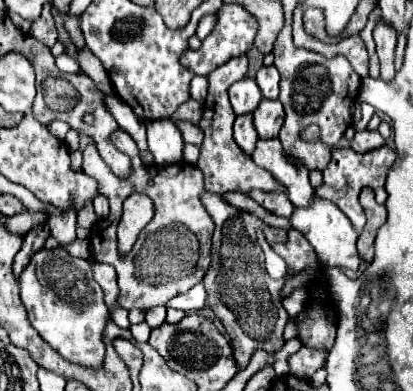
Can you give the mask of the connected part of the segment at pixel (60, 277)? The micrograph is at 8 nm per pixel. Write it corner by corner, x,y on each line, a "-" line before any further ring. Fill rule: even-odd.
41,248
31,256
27,268
23,268
19,286
31,326
53,350
81,366
99,366
103,362
105,346
101,336
109,310
87,260
71,258
65,248

